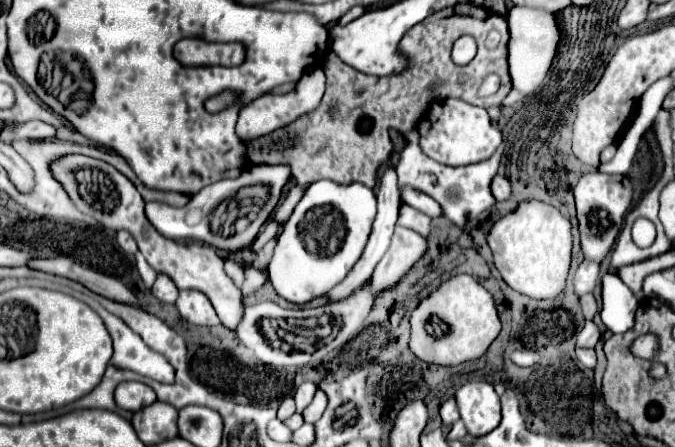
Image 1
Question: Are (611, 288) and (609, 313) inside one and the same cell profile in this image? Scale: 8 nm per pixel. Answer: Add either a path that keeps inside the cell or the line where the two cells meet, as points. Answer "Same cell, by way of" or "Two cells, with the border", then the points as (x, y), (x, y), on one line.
Same cell, by way of (612, 301)

